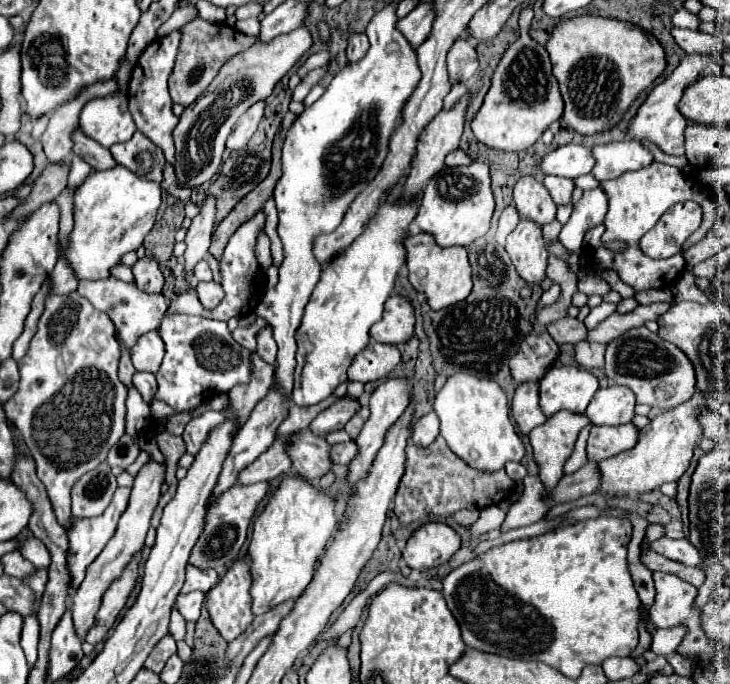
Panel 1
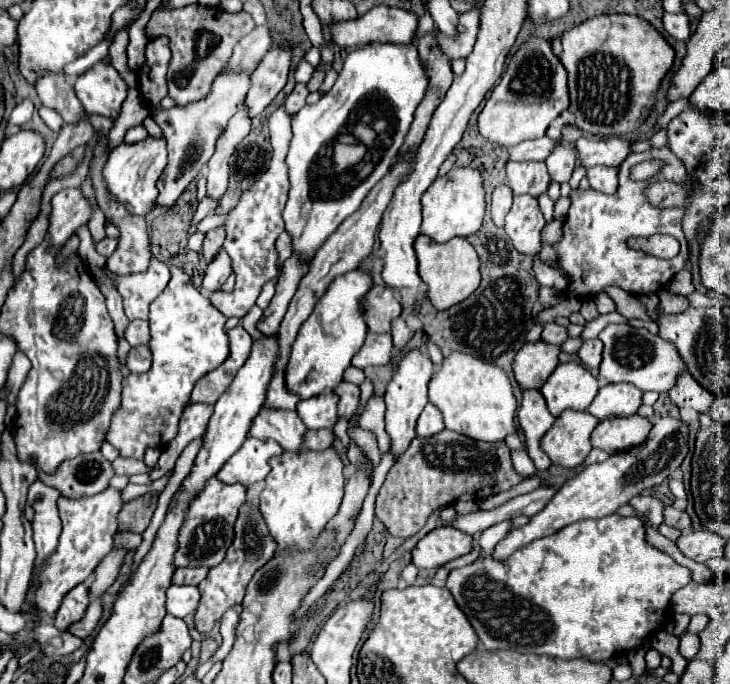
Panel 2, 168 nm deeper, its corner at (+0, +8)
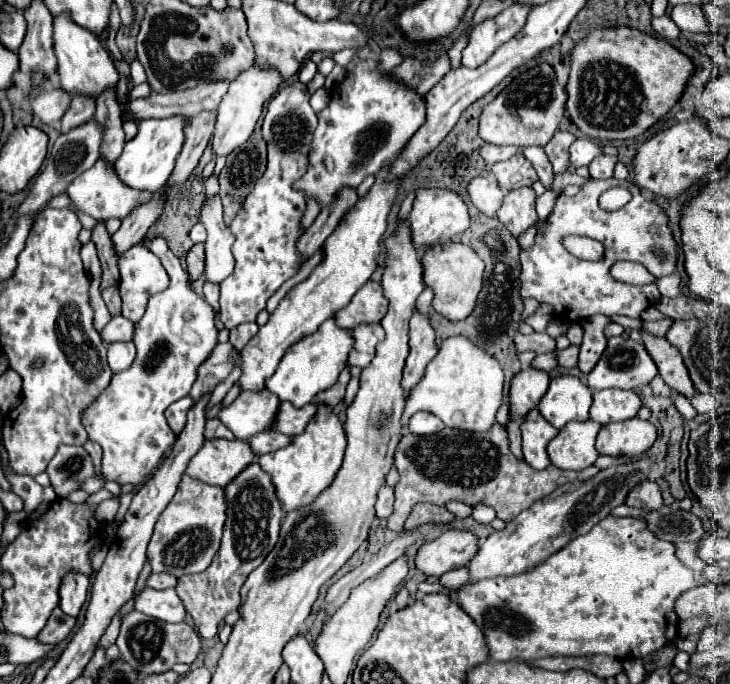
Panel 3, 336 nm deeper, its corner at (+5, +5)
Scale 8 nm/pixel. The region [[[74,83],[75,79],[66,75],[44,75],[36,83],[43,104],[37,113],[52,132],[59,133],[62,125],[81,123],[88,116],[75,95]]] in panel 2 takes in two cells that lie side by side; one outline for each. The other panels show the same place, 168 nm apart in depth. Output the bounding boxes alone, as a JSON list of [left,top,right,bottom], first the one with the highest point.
[[35,75,87,124],[37,107,63,133]]

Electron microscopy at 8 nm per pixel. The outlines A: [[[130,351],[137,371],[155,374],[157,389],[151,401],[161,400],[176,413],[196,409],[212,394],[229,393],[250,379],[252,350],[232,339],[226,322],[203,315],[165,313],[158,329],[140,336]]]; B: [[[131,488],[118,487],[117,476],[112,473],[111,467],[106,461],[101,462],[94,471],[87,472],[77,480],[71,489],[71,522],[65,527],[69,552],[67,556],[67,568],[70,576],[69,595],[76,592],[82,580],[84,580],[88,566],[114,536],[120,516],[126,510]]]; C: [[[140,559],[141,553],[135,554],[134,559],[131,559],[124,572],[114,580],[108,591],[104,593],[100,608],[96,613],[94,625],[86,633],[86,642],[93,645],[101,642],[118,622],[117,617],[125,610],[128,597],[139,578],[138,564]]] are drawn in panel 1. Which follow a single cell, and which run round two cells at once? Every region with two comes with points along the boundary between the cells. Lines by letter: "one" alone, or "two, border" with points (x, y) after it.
A: two, border (158, 329), (157, 332), (162, 340), (164, 353), (155, 374)
B: two, border (118, 487), (113, 492), (109, 504), (99, 515), (85, 518), (73, 515)
C: one

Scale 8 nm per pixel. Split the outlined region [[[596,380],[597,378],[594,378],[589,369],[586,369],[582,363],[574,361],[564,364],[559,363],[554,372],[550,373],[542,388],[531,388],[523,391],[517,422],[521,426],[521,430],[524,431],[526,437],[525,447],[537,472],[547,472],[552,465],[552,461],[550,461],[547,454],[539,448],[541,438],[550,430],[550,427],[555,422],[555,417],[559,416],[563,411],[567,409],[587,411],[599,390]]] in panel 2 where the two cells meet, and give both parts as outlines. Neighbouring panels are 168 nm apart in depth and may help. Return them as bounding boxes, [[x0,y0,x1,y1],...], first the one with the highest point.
[[540,363,599,416],[517,389,555,472]]

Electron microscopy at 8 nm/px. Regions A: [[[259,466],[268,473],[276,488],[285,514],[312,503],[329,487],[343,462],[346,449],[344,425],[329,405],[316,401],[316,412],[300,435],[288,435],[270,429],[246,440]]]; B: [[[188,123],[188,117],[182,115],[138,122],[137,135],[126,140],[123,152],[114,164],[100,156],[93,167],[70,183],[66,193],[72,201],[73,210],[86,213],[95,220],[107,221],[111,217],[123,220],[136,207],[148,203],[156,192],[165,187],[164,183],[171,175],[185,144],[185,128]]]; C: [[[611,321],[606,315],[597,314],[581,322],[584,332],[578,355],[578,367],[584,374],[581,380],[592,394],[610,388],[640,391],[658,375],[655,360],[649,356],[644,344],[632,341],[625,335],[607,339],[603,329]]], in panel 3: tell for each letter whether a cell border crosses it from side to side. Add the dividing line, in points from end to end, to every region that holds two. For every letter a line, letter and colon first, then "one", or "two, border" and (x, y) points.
A: two, border (291, 435), (290, 440), (285, 446), (273, 452), (265, 452), (257, 457)
B: two, border (114, 163), (116, 173), (126, 183), (132, 187), (150, 190), (153, 194)
C: two, border (608, 339), (602, 355), (586, 376)

